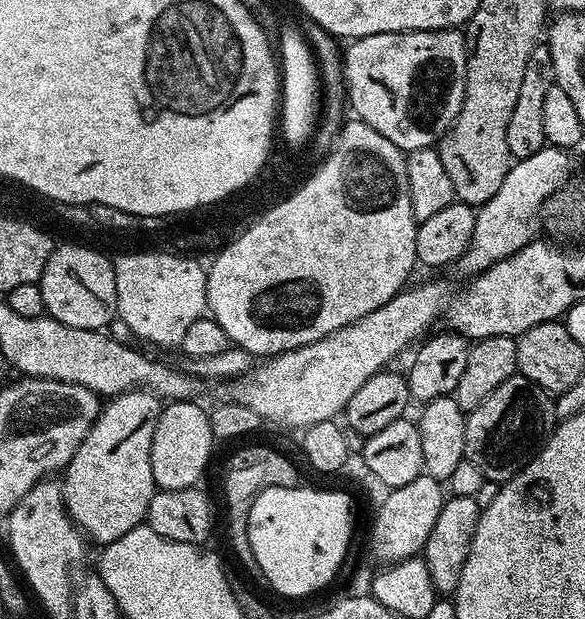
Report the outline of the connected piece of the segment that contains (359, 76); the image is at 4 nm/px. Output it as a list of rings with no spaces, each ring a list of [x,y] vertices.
[[[407,30],[401,34],[375,34],[347,43],[343,51],[344,82],[351,113],[370,128],[382,132],[399,150],[435,147],[452,126],[464,103],[464,82],[469,43],[455,30]]]

